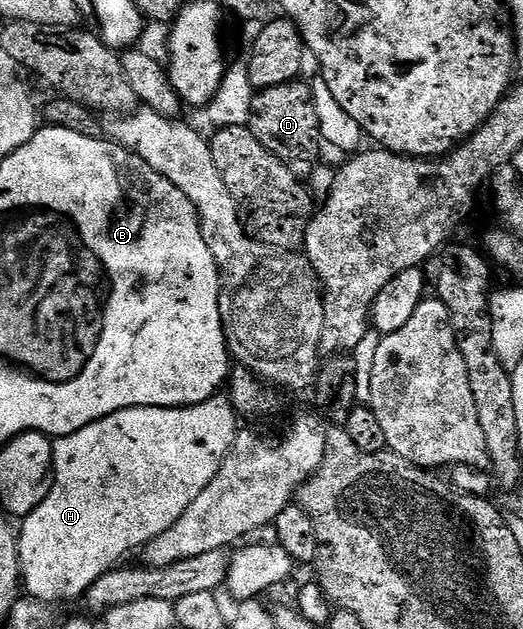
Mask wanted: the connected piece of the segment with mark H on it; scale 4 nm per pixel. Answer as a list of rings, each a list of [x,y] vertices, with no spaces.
[[[215,397],[191,407],[133,407],[132,409],[124,409],[112,413],[76,433],[55,438],[53,440],[54,464],[51,489],[40,505],[36,505],[30,515],[21,520],[22,532],[19,530],[16,535],[18,570],[25,594],[29,598],[47,605],[70,603],[73,599],[81,600],[85,596],[86,590],[97,579],[104,577],[109,571],[115,570],[125,560],[122,558],[129,551],[141,552],[153,539],[160,537],[160,533],[168,533],[168,529],[172,529],[172,525],[176,525],[176,521],[180,521],[184,509],[188,509],[188,505],[192,505],[192,501],[196,501],[196,497],[200,497],[200,493],[204,493],[204,489],[212,481],[212,477],[216,477],[222,464],[222,458],[230,452],[230,446],[236,434],[234,419],[236,420],[236,412],[230,404],[229,398]]]

